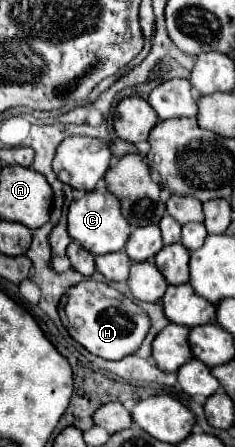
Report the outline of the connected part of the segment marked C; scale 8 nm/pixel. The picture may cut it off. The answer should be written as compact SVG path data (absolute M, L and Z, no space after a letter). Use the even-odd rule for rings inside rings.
M100 182L94 190L86 192L80 200L74 200L68 208L68 236L78 242L84 250L90 254L110 254L120 252L126 246L126 240L130 236L130 224L120 212L120 202L106 190L106 186Z

